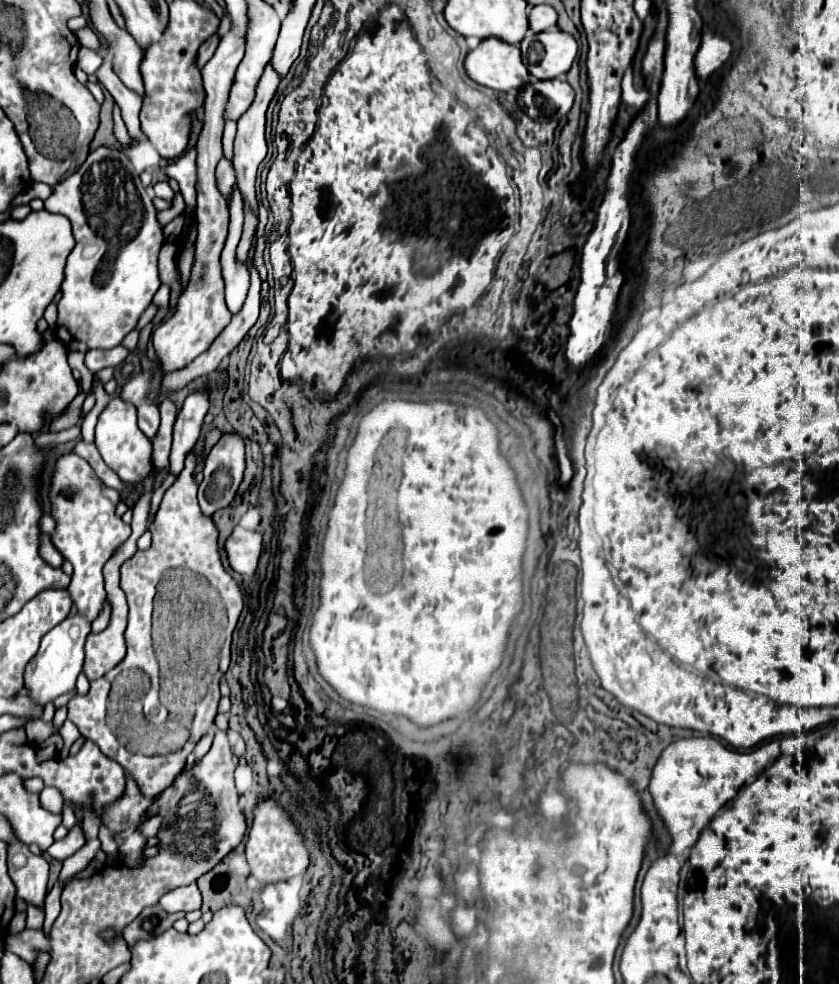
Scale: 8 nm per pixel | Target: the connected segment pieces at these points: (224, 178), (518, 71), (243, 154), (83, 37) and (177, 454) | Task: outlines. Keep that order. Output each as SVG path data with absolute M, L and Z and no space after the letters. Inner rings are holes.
M222 158L218 162L218 168L216 168L216 180L218 180L218 186L220 186L220 192L224 194L224 198L228 198L230 190L232 190L232 184L234 184L234 170L230 166L230 162L226 158Z
M496 38L482 40L478 48L470 50L464 66L474 82L498 92L522 90L530 84L530 74L520 60L520 48Z
M268 62L264 66L264 72L260 76L260 84L256 84L256 96L252 100L252 108L248 108L248 112L244 112L244 116L240 116L238 120L238 134L236 134L236 142L234 142L234 168L236 168L236 178L238 178L238 186L242 192L244 202L248 202L252 208L256 208L256 194L254 194L254 180L256 180L256 172L260 162L266 156L266 140L264 140L264 126L266 126L266 108L276 92L280 84L280 74L272 68L272 62Z
M92 28L78 30L78 32L76 32L76 36L78 36L78 40L80 40L80 44L82 44L84 48L88 48L88 50L94 50L94 52L100 52L100 48L102 48L102 42L98 40L98 36L96 36L96 32L94 32Z
M206 390L190 394L184 400L184 406L178 414L176 424L174 424L174 444L172 444L172 452L170 452L170 474L178 476L182 472L188 452L196 446L196 442L202 434L202 424L204 424L206 412L208 412Z

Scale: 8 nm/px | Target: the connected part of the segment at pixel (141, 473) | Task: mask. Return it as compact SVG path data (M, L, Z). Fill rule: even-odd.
M112 398L112 402L106 406L106 410L100 414L98 424L96 424L96 448L104 462L120 476L124 482L138 482L146 478L150 470L150 450L152 444L140 428L136 426L136 410L132 404L124 402L122 398Z

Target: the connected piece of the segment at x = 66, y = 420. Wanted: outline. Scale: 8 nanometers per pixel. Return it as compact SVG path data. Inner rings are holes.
M92 388L90 392L80 392L80 394L70 402L70 406L68 406L58 418L54 418L54 420L51 421L50 432L62 432L62 430L66 430L66 428L76 426L76 424L78 424L78 418L80 418L80 408L82 408L84 400L86 400L90 394L94 394L94 388Z

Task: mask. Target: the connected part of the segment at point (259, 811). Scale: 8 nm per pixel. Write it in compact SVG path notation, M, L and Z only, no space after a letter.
M262 796L254 806L252 828L246 842L246 858L250 864L250 876L260 882L260 886L288 882L294 876L306 874L310 868L310 850L306 846L306 834L296 824L294 814L290 814L274 796Z

